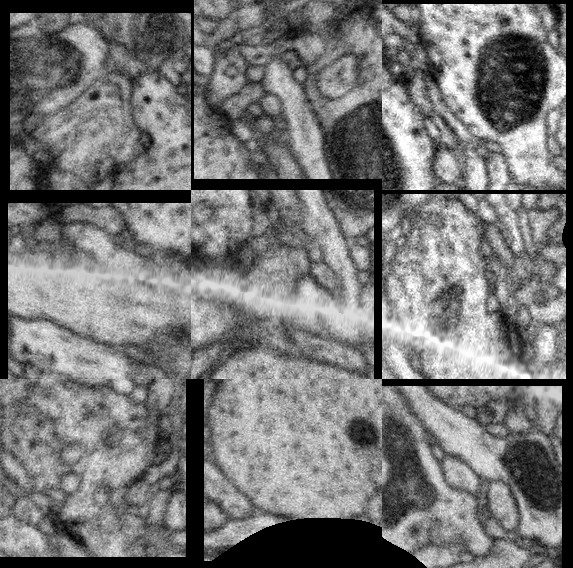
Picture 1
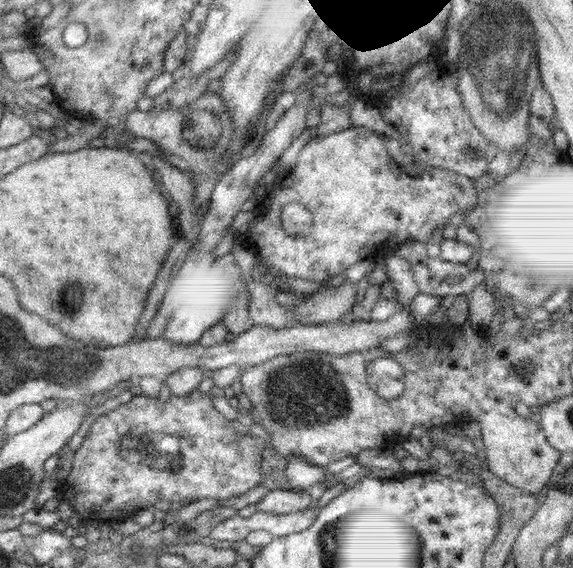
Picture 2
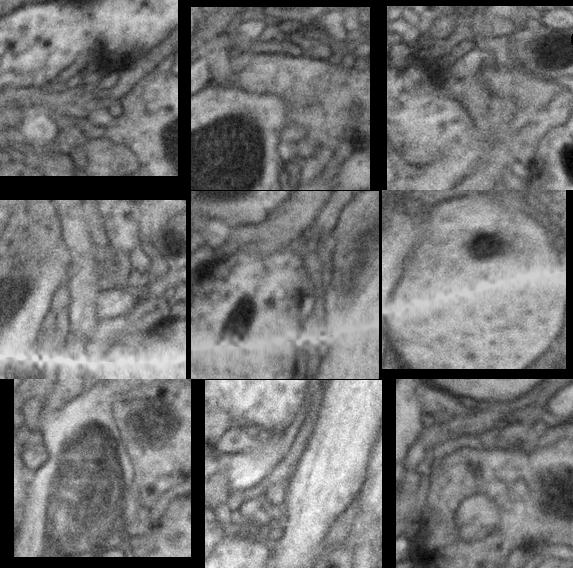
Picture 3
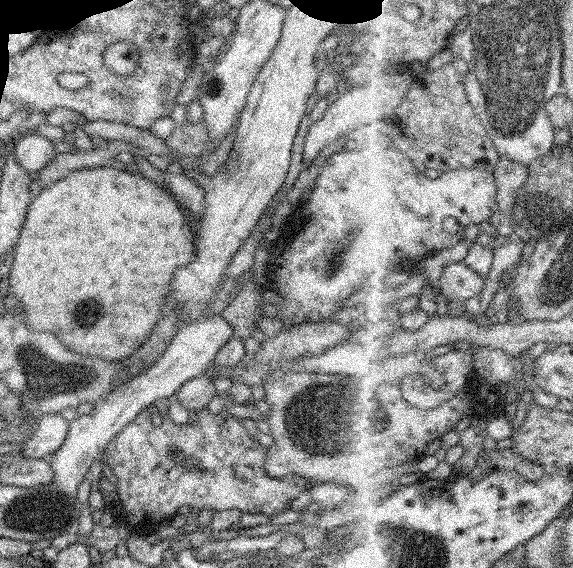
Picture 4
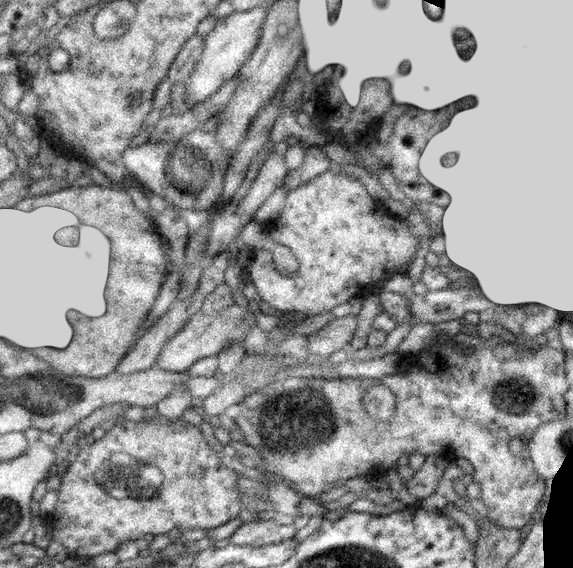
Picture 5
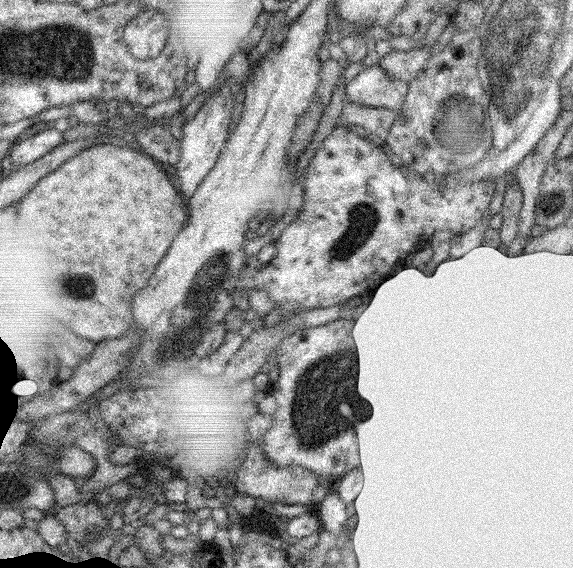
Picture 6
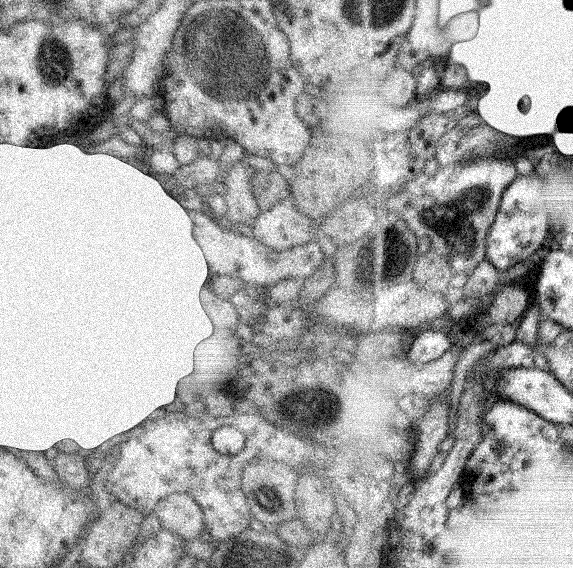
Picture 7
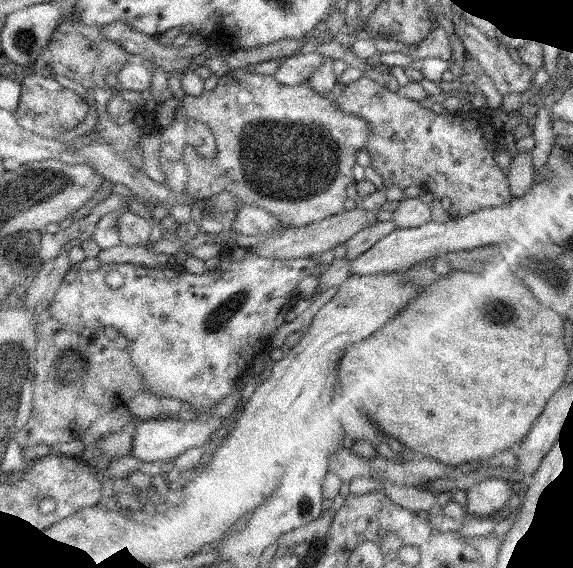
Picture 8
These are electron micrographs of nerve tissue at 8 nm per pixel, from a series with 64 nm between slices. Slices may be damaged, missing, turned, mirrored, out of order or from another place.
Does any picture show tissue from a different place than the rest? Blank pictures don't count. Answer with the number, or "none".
7

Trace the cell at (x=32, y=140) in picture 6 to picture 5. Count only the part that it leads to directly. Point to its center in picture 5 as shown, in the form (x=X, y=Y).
(x=0, y=166)

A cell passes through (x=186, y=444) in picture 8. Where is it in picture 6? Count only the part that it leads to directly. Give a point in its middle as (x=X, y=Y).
(x=372, y=88)

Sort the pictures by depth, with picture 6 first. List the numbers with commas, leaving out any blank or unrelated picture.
6, 3, 8, 4, 1, 2, 5

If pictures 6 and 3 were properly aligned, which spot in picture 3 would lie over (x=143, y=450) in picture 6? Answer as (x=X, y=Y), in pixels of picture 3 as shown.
(x=432, y=96)

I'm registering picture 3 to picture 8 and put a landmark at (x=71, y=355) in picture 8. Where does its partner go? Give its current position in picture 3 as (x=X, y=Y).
(x=149, y=414)

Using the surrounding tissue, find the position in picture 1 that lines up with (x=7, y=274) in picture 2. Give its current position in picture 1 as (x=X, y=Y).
(x=361, y=493)

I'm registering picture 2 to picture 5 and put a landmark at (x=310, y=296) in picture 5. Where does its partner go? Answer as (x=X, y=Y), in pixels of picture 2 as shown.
(x=320, y=257)

